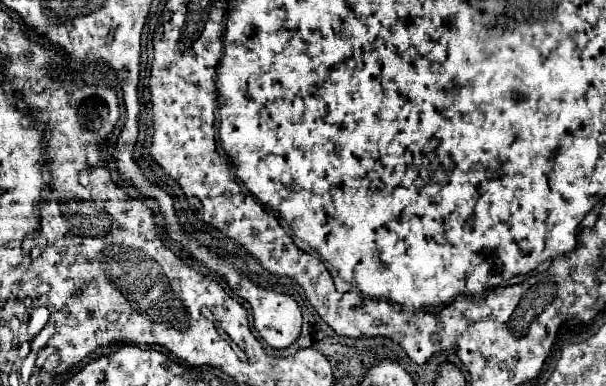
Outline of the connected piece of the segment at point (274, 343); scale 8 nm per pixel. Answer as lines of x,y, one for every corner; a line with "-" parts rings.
241,276
241,280
235,282
235,294
245,298
253,308
253,326
261,334
261,338
267,342
267,346
287,348
299,338
303,318
301,318
301,308
293,300
293,296
279,294
279,292
265,292
263,288
255,286
247,276

